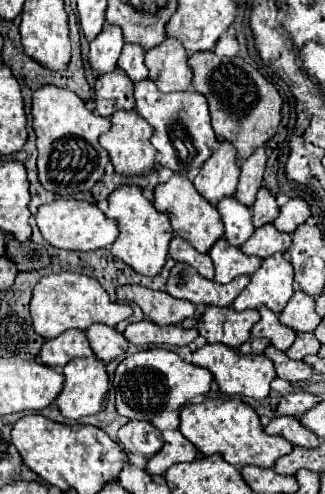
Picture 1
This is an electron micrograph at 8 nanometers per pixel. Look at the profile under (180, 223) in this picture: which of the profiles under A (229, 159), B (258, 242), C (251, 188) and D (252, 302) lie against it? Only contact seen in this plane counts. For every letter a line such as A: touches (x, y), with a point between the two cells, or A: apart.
A: touches (200, 194)
B: apart
C: apart
D: apart

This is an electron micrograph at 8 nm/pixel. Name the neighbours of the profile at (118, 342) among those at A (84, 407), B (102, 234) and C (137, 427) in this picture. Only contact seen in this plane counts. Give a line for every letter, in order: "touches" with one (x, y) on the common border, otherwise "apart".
A: touches (99, 358)
B: apart
C: apart

